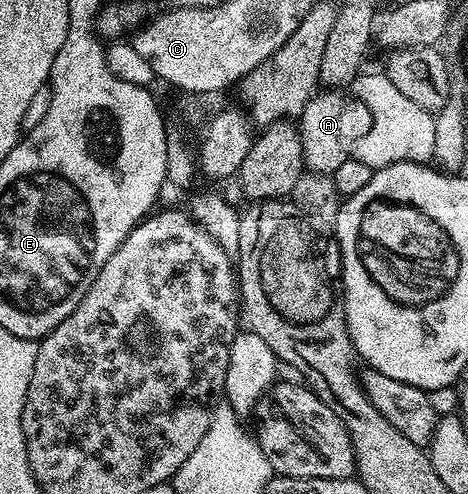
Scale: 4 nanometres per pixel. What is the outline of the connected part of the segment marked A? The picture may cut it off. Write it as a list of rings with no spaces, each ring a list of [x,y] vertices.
[[[318,91],[304,107],[296,124],[302,140],[302,154],[306,160],[306,169],[311,173],[333,175],[336,167],[340,167],[340,163],[344,163],[351,157],[358,141],[364,139],[364,135],[368,135],[372,127],[372,115],[362,101],[345,92]]]

